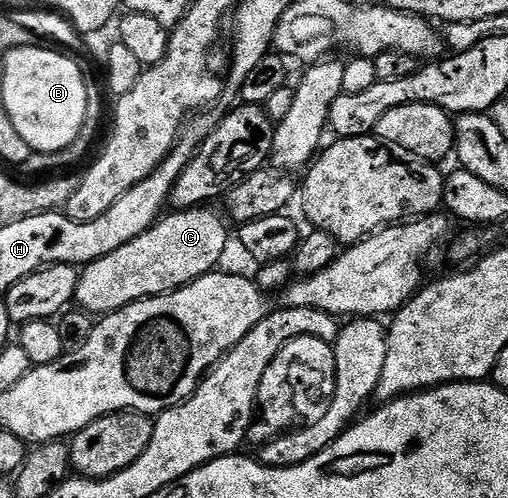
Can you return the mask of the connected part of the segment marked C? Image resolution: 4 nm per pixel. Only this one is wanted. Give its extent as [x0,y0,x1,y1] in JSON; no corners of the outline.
[77,207,232,315]

